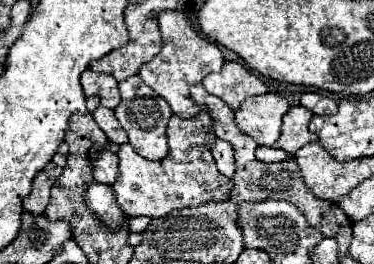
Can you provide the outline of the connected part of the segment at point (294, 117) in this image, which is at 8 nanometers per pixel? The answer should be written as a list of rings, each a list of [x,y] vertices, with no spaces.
[[[291,107],[285,117],[283,117],[283,127],[281,127],[281,137],[275,141],[275,147],[285,149],[287,153],[299,151],[303,145],[317,141],[317,135],[307,129],[313,113],[305,107]]]

